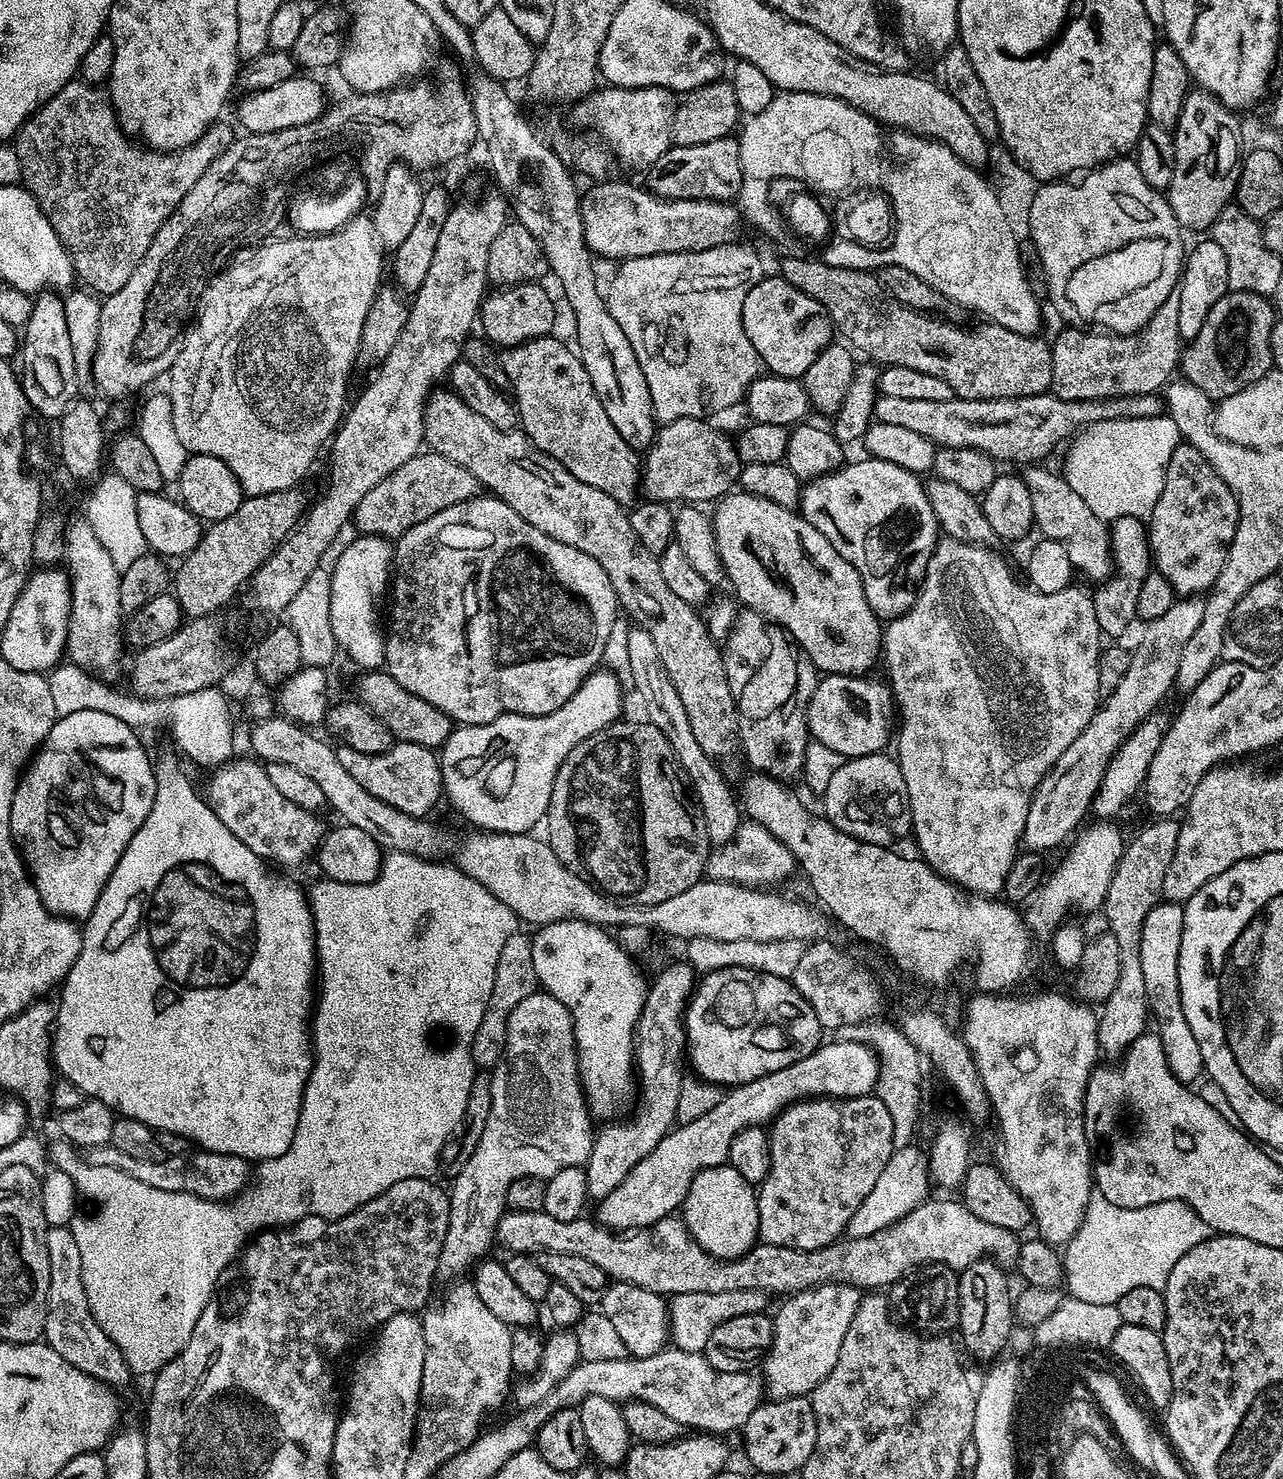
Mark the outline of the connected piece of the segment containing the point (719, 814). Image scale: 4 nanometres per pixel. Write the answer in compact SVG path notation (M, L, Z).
M635 626L629 627L626 634L626 647L630 654L631 687L636 687L640 700L644 703L647 723L652 724L670 742L680 767L686 773L694 796L700 799L698 811L704 817L708 839L713 845L719 846L731 843L733 836L742 823L742 808L737 797L724 785L724 780L712 764L713 761L698 746L694 738L694 730L690 730L690 718L686 718L686 710L682 706L682 698L678 698L678 690L674 690L674 682L670 682L670 674L666 666L662 666L662 658L658 658L658 646L654 646L654 638L646 634L646 630Z

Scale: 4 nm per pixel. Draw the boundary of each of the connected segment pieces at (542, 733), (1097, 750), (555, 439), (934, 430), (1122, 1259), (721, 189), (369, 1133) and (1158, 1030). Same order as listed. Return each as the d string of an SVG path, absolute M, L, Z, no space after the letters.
M597 670L587 676L562 707L545 716L519 716L516 712L510 712L494 718L494 722L453 727L444 745L438 749L440 778L446 782L446 800L485 833L531 833L531 828L545 819L547 808L554 804L550 798L551 784L570 750L621 719L620 703L624 696L620 688L622 681L617 676L607 670Z
M1180 598L1160 618L1154 618L1146 624L1144 637L1140 645L1132 652L1130 670L1122 674L1122 682L1118 682L1118 690L1107 697L1097 707L1094 718L1070 742L1068 747L1067 763L1072 764L1097 764L1103 766L1114 758L1114 754L1126 742L1129 734L1143 722L1146 717L1152 715L1161 707L1160 703L1171 693L1176 680L1178 658L1182 658L1182 646L1190 642L1194 630L1202 623L1204 613L1204 600L1200 598Z
M552 334L539 336L500 352L500 364L504 367L509 382L512 383L511 395L514 397L519 427L524 435L532 439L535 448L542 450L562 466L566 466L566 470L570 470L570 474L574 474L578 482L586 482L586 486L594 486L594 490L610 494L610 498L614 498L622 505L631 505L637 499L636 490L638 494L642 484L641 457L637 449L631 448L626 438L622 438L622 434L614 430L614 422L610 422L602 402L598 402L598 394L594 394L590 374L586 374L579 355L554 337Z
M1051 391L1018 398L989 400L953 398L946 402L926 402L877 395L874 416L879 422L890 422L890 426L903 426L915 430L917 434L930 438L933 444L941 448L976 448L996 462L1025 460L1024 464L1029 466L1047 461L1047 456L1051 454L1059 440L1067 441L1089 424L1121 418L1150 418L1161 415L1165 408L1163 399L1155 392L1078 401L1060 400Z
M1093 1195L1086 1206L1086 1214L1082 1218L1076 1236L1063 1249L1064 1261L1063 1283L1068 1284L1070 1296L1082 1302L1116 1304L1122 1294L1136 1289L1137 1286L1150 1286L1163 1290L1170 1278L1170 1270L1178 1263L1178 1258L1194 1246L1208 1239L1210 1229L1206 1222L1184 1200L1167 1200L1154 1202L1141 1208L1123 1208L1106 1202L1102 1195Z
M727 135L705 144L673 146L666 154L662 154L662 158L658 158L658 162L648 165L646 175L648 191L666 200L733 201L739 197L742 184L739 139Z
M389 851L383 857L377 877L364 885L343 884L320 878L320 881L306 892L308 907L312 909L312 925L316 931L318 961L318 995L314 1000L314 1015L310 1020L310 1047L314 1059L312 1072L304 1087L300 1120L294 1130L294 1142L290 1142L288 1152L273 1160L263 1161L255 1169L254 1183L227 1202L207 1200L190 1193L156 1190L138 1182L130 1174L122 1174L122 1170L100 1166L100 1224L88 1224L88 1232L72 1233L78 1242L78 1254L82 1254L82 1270L90 1310L98 1326L102 1326L102 1330L106 1330L118 1350L122 1350L122 1358L126 1358L128 1369L137 1377L151 1377L166 1362L173 1360L184 1349L186 1342L190 1342L190 1334L194 1334L194 1326L202 1310L208 1305L218 1278L232 1267L253 1233L291 1226L307 1216L321 1216L326 1221L334 1220L338 1216L358 1210L378 1194L390 1190L394 1182L419 1176L428 1178L433 1175L432 1171L437 1171L442 1146L451 1138L458 1122L462 1122L462 1114L466 1114L466 1098L470 1098L470 1086L478 1071L472 1060L472 1043L478 1030L478 1022L482 1022L482 1014L490 1002L490 990L494 990L494 970L498 970L498 954L502 954L502 942L506 942L506 938L510 938L510 934L518 928L518 917L509 906L503 905L492 893L482 896L484 890L485 886L473 883L467 876L458 878L450 888L442 888L438 896L420 896L420 888L412 888L410 853L395 851Z
M1157 902L1150 910L1150 914L1146 914L1146 922L1142 922L1140 953L1142 954L1142 975L1146 981L1148 1011L1154 1024L1156 1020L1155 1035L1159 1036L1162 1042L1162 1050L1166 1054L1166 1062L1170 1070L1183 1084L1192 1086L1205 1075L1205 1070L1198 1038L1194 1038L1194 1030L1190 1030L1190 1022L1186 1022L1186 1010L1182 1010L1178 958L1182 946L1183 925L1183 903Z

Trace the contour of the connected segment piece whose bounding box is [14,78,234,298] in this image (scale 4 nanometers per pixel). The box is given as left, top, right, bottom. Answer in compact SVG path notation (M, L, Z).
M73 78L66 86L62 86L62 90L58 90L58 94L54 94L54 98L46 101L21 126L20 131L14 137L14 149L20 163L20 180L23 187L27 188L29 194L36 199L38 206L46 214L50 226L54 226L58 238L64 244L64 248L72 258L75 275L79 279L81 276L89 285L84 284L93 293L107 298L113 296L118 290L122 290L122 286L126 286L126 282L130 282L130 274L134 274L138 262L142 262L146 250L150 250L150 242L154 242L158 230L175 214L176 208L182 202L182 198L186 198L186 194L194 186L194 182L198 182L198 178L202 178L202 174L216 161L216 158L231 146L234 133L232 133L231 126L224 123L217 122L211 124L202 134L202 138L198 138L198 142L194 142L188 148L180 148L177 152L157 152L155 148L147 147L143 143L135 142L136 144L131 144L128 141L131 140L129 133L120 127L120 122L116 119L116 111L112 105L112 98L103 87L95 84L87 84L83 78Z

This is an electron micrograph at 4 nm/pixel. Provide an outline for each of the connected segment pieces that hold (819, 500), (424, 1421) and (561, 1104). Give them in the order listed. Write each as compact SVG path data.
M863 459L857 464L845 463L835 472L805 483L798 508L804 519L826 534L830 546L834 546L834 550L838 550L838 554L842 554L842 558L846 558L846 562L858 570L862 590L866 590L866 602L870 602L877 616L890 621L910 610L916 601L920 582L928 572L928 563L941 531L930 504L928 489L917 473L907 472L902 466L894 466L890 462Z
M471 1283L456 1284L448 1292L448 1297L441 1302L437 1308L429 1307L423 1313L422 1323L424 1325L424 1341L426 1342L426 1358L422 1362L422 1386L420 1387L420 1409L416 1411L416 1431L412 1438L413 1449L418 1450L424 1456L432 1456L436 1452L436 1448L445 1448L445 1453L451 1454L466 1444L471 1444L481 1431L480 1423L484 1420L487 1412L492 1412L504 1400L504 1395L509 1395L510 1384L508 1382L514 1378L512 1371L512 1363L510 1362L510 1338L512 1333L509 1325L503 1324L498 1318L494 1318L494 1314L490 1314L490 1310L486 1310L482 1298L476 1296L476 1292L472 1289Z
M537 990L530 998L522 998L508 1016L504 1054L492 1076L490 1118L470 1162L455 1173L456 1181L450 1187L452 1209L440 1268L460 1272L489 1255L496 1224L506 1208L506 1190L510 1190L514 1178L547 1178L567 1168L587 1165L594 1139L592 1123L580 1085L570 1014L558 998Z

